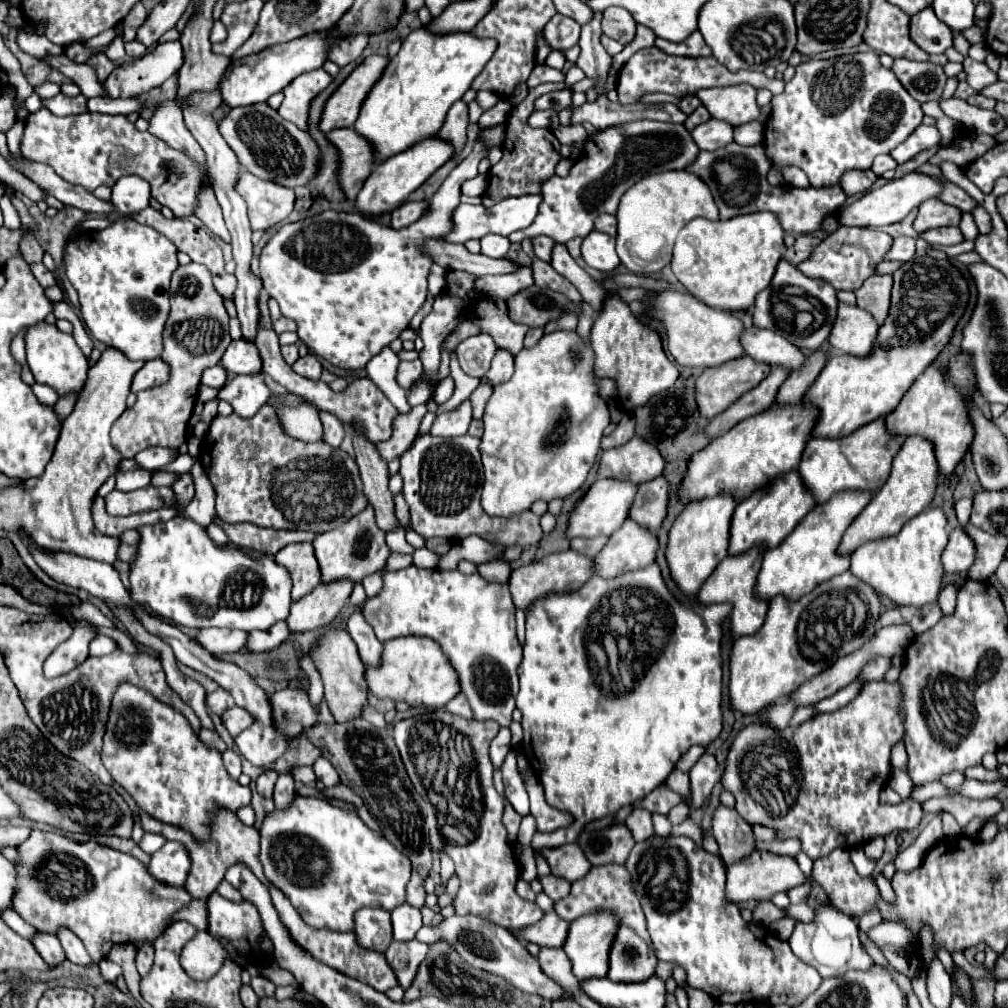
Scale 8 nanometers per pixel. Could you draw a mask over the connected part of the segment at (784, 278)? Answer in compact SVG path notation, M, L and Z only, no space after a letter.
M780 261L770 287L766 287L766 291L762 291L762 295L758 295L756 299L754 325L782 335L800 349L816 351L830 337L838 315L838 303L840 301L836 297L834 287L830 287L828 283L806 279L794 265Z

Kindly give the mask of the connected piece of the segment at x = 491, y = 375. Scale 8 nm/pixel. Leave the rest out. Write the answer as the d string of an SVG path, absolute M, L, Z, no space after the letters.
M498 349L498 353L492 361L492 367L490 367L488 375L484 375L484 379L488 379L488 383L492 383L492 385L498 385L498 383L508 381L512 371L514 371L514 355L508 349Z

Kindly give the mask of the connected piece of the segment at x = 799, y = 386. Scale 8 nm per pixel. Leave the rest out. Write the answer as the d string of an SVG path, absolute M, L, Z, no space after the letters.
M816 351L808 359L810 359L810 363L806 363L806 367L802 367L802 371L792 371L788 375L788 379L780 385L778 395L776 395L778 403L794 405L794 403L798 403L804 397L808 387L814 383L814 379L822 371L824 361L826 361L826 353L824 351Z

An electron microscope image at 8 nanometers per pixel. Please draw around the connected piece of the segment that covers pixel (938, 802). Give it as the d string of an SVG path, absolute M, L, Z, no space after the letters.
M932 797L926 799L922 803L922 811L926 813L938 813L940 809L948 811L954 815L954 819L960 823L960 827L966 827L974 817L990 817L998 811L1004 809L1004 801L1002 799L984 799L984 801L976 801L976 799L966 799L966 797Z

